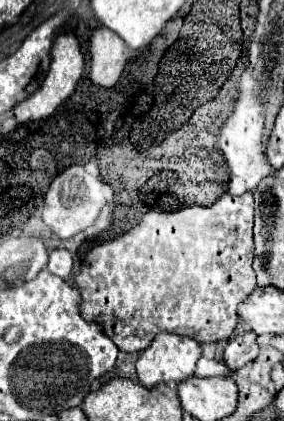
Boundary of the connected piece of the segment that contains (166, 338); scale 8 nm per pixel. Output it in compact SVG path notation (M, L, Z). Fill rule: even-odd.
M159 333L137 359L137 379L147 389L155 387L157 383L171 383L171 381L179 383L193 375L199 357L201 357L201 345L195 339L179 337L175 333Z

